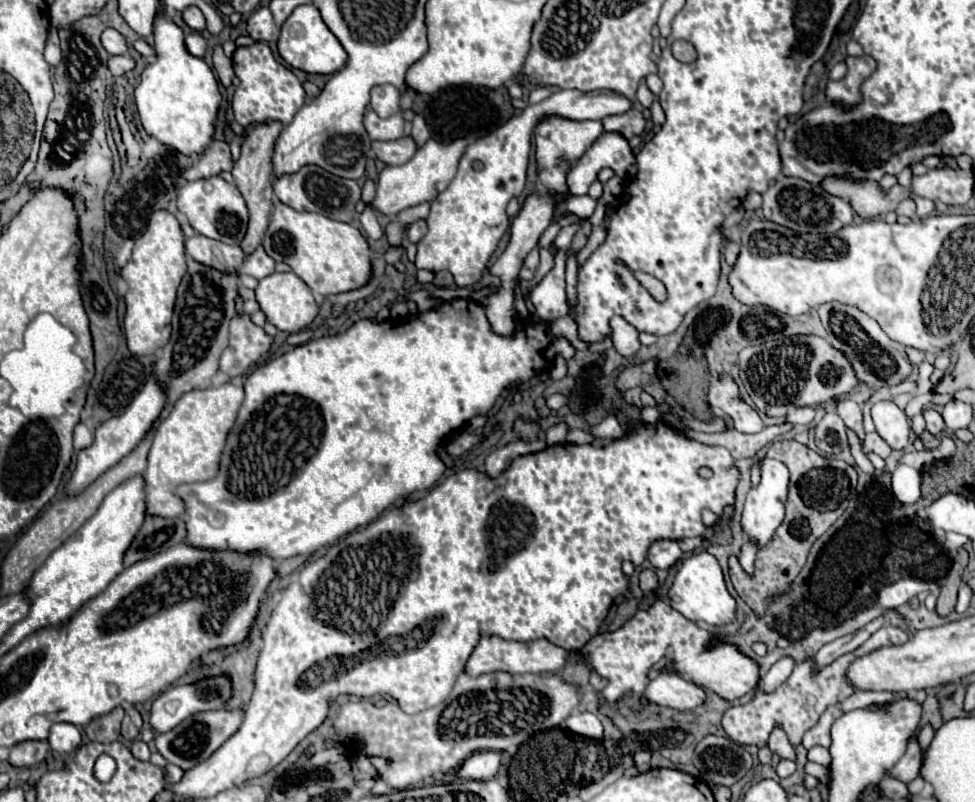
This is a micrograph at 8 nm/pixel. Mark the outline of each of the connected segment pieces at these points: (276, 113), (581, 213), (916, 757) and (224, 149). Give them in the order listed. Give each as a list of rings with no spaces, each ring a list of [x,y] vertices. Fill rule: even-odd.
[[[256,42],[246,48],[236,48],[232,62],[234,72],[240,78],[240,84],[232,98],[232,110],[238,124],[248,126],[252,122],[266,120],[280,120],[282,124],[288,124],[306,102],[306,92],[296,74],[290,68],[276,62],[272,50],[264,42]]]
[[[589,195],[569,196],[564,202],[558,202],[556,212],[554,212],[554,220],[560,218],[565,212],[573,213],[580,219],[587,219],[592,216],[597,201]]]
[[[912,736],[908,746],[906,746],[906,754],[900,758],[900,762],[896,762],[890,770],[888,770],[888,776],[896,778],[896,780],[902,780],[904,784],[912,782],[914,778],[918,778],[920,774],[920,764],[922,764],[922,750],[920,750],[920,744],[918,744],[918,738]]]
[[[216,140],[208,146],[208,150],[200,156],[200,160],[184,172],[188,180],[198,180],[198,178],[212,178],[222,172],[230,172],[234,166],[230,146],[226,140]]]

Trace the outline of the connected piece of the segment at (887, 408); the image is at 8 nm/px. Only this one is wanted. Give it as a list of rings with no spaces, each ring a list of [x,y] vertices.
[[[876,402],[872,406],[872,420],[876,424],[876,432],[892,450],[904,452],[906,446],[910,446],[910,424],[896,404]]]

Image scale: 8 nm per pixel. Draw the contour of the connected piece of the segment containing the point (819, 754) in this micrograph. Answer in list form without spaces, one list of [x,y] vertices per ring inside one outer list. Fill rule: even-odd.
[[[814,746],[808,750],[808,760],[810,762],[816,762],[816,764],[822,764],[826,768],[830,768],[830,752],[822,746]]]

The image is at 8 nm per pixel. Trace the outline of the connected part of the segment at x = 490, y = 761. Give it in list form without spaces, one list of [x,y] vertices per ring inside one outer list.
[[[474,752],[468,756],[462,766],[454,772],[458,780],[490,780],[500,770],[500,754],[498,752]]]

